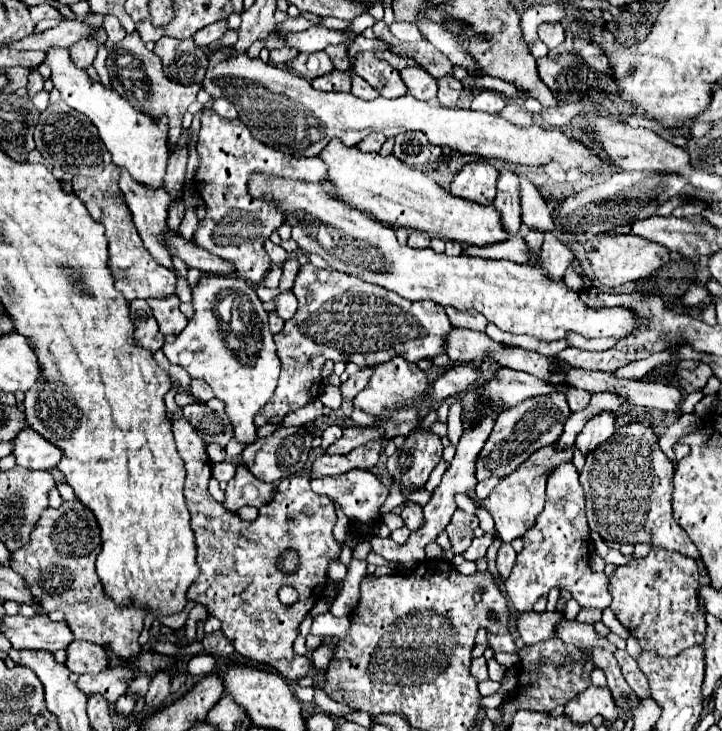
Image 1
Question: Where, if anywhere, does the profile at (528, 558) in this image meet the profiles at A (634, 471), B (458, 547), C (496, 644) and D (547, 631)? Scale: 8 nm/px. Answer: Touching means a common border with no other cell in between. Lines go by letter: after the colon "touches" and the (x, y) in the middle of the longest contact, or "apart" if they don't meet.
A: touches (584, 502)
B: apart
C: apart
D: touches (524, 611)

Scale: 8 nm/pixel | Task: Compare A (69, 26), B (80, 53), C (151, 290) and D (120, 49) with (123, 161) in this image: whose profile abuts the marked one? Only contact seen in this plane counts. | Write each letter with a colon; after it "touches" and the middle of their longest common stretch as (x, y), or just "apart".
A: touches (56, 46)
B: touches (73, 61)
C: touches (116, 165)
D: touches (147, 115)

